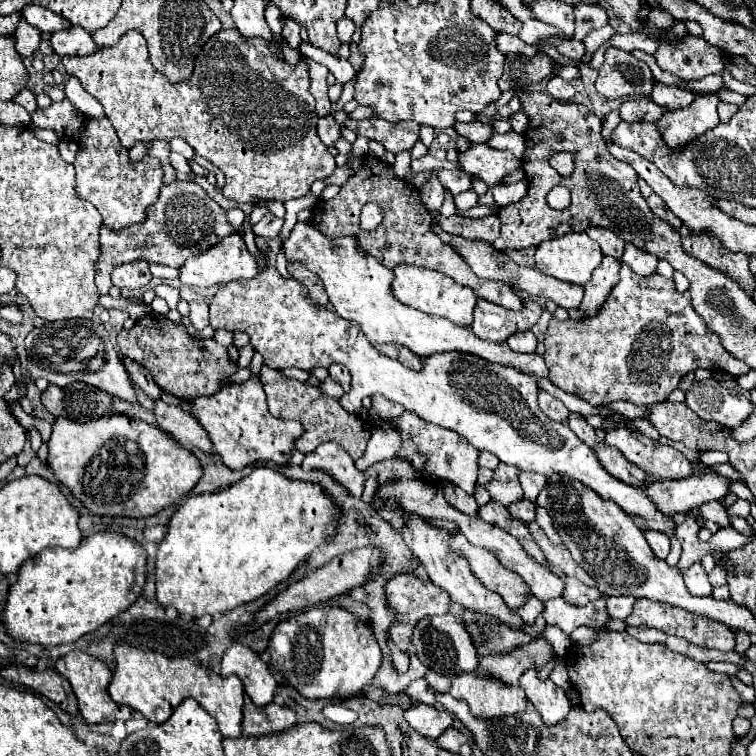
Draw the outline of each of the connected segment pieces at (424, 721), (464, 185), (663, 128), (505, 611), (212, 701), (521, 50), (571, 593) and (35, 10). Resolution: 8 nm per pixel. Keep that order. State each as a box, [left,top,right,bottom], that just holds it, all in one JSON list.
[[405,704,453,740],[439,170,473,196],[655,96,719,152],[401,514,523,630],[109,646,243,738],[495,32,538,58],[563,576,601,606],[21,6,71,34]]

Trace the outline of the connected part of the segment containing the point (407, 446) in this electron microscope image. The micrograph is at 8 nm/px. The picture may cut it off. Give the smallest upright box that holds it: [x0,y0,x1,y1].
[389,412,479,494]

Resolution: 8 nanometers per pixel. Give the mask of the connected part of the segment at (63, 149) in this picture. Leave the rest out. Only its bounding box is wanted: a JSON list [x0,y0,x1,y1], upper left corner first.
[58,140,79,164]

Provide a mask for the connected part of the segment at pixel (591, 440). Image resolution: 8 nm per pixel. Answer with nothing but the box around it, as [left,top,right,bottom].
[569,414,597,446]

